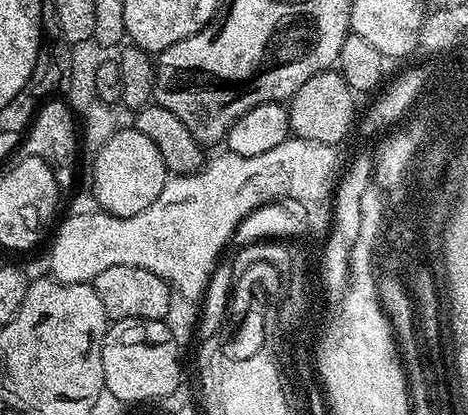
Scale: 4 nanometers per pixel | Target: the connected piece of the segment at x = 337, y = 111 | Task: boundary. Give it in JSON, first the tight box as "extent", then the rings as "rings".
{"extent":[287,71,359,145],"rings":[[[340,71],[320,72],[307,78],[307,82],[303,82],[303,86],[299,86],[299,90],[295,90],[295,94],[287,101],[290,133],[299,140],[340,145],[340,140],[349,131],[354,131],[355,121],[359,116],[359,108],[357,110],[353,99],[355,93],[349,88]]]}

